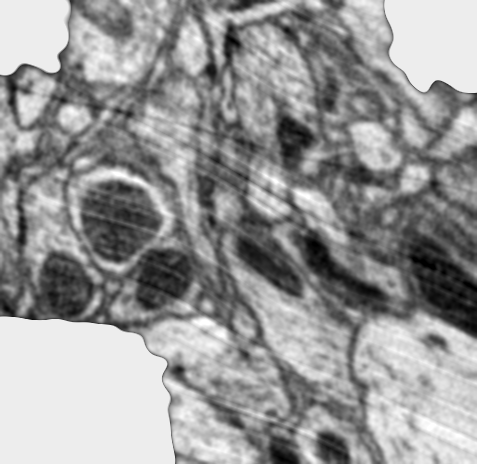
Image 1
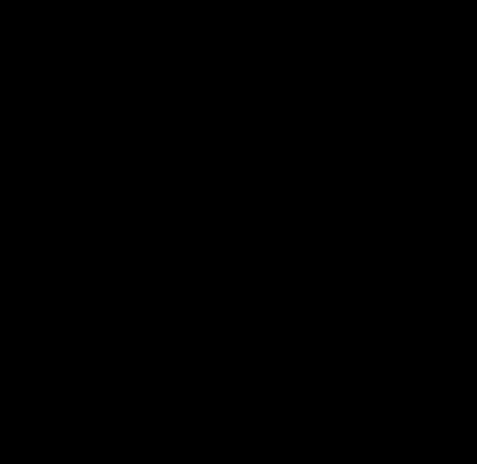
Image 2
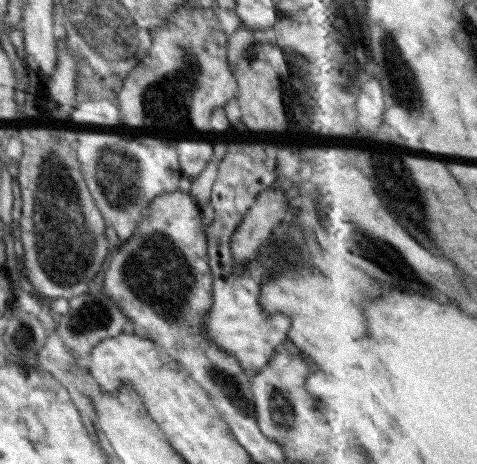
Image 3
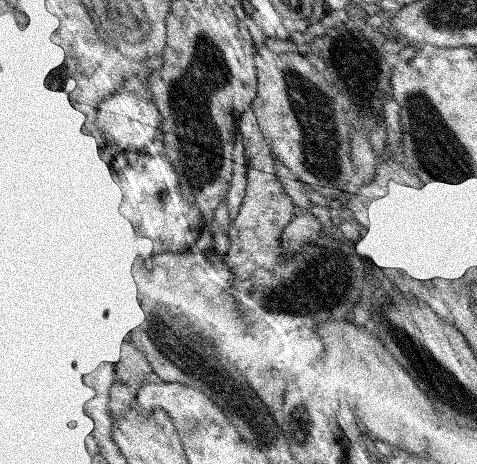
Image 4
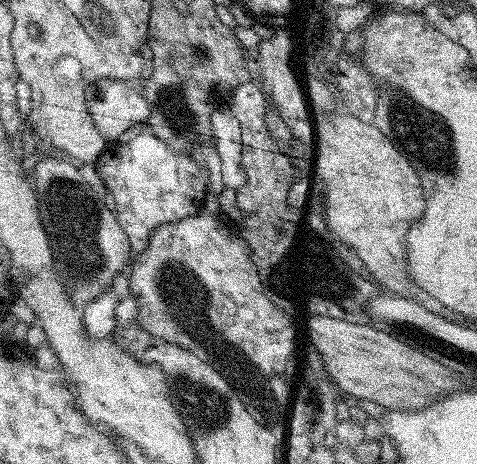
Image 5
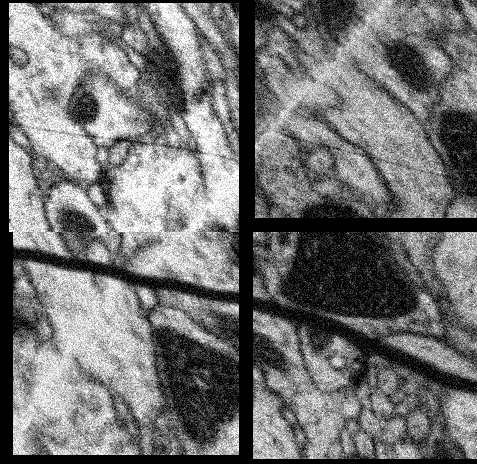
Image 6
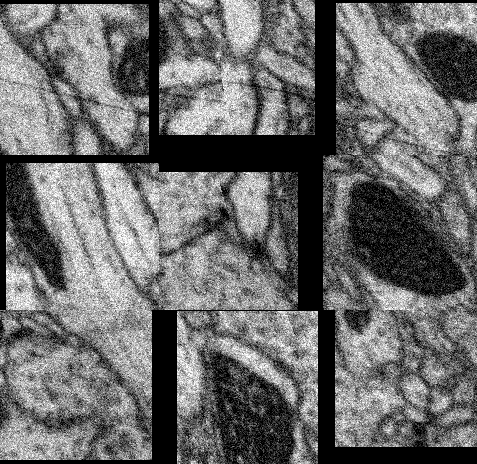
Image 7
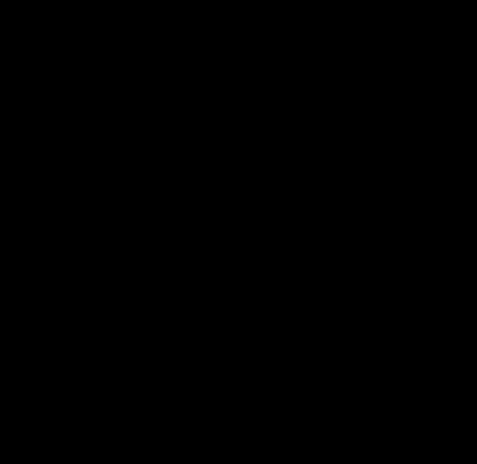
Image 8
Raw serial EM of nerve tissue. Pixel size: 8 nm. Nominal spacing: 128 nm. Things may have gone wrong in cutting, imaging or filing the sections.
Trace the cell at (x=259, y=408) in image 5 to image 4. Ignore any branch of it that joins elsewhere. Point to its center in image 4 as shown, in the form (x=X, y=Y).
(x=194, y=333)

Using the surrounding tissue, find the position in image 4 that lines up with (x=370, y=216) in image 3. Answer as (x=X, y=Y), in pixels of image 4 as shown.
(x=404, y=305)

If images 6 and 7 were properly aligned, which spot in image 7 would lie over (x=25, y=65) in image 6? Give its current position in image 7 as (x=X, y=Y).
(x=75, y=34)

